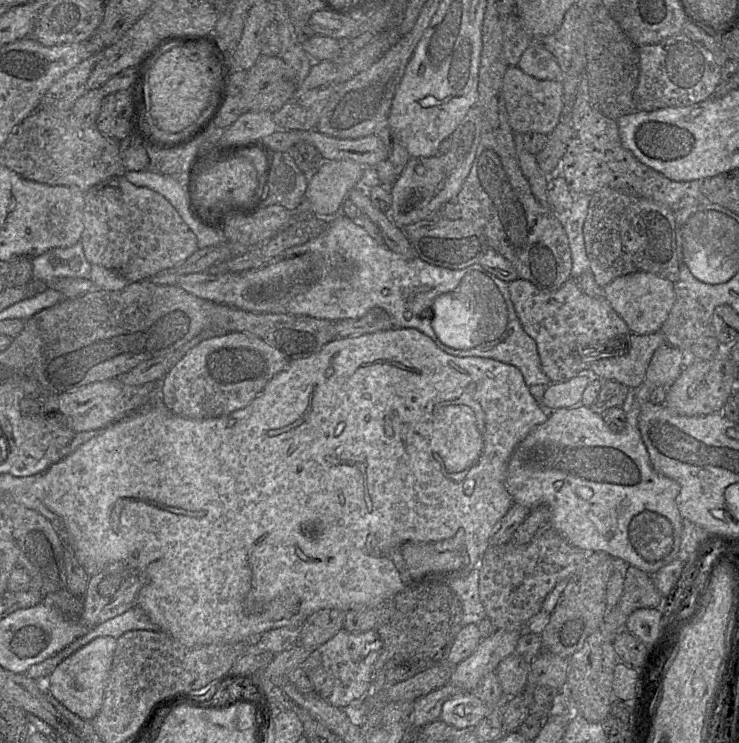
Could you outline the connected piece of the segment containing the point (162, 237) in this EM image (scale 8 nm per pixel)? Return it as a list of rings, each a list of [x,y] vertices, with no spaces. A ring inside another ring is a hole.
[[[124,176],[105,179],[84,193],[83,223],[80,242],[87,261],[114,270],[128,282],[150,279],[196,250],[194,237],[166,199],[149,188],[131,184]]]

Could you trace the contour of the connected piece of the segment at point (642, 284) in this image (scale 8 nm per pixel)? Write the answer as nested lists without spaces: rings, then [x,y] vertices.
[[[634,272],[617,277],[603,290],[605,298],[626,322],[631,333],[639,335],[659,331],[675,302],[674,283],[649,272]]]

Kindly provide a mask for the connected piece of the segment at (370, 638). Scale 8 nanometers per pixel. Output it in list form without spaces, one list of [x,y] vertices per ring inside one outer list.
[[[343,628],[327,642],[313,650],[301,667],[311,680],[313,691],[338,708],[364,697],[371,688],[371,674],[383,642],[375,629],[350,633]]]

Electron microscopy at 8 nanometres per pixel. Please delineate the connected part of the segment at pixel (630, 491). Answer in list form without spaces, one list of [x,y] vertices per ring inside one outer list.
[[[664,344],[655,350],[644,381],[637,389],[631,389],[629,401],[622,407],[626,413],[626,426],[620,433],[610,431],[602,414],[581,402],[573,407],[553,410],[544,423],[535,427],[518,444],[510,457],[505,485],[513,503],[529,510],[547,507],[551,527],[571,545],[586,553],[607,553],[649,575],[677,559],[684,520],[676,504],[680,485],[654,470],[640,433],[639,415],[653,390],[660,386],[669,387],[681,371],[682,349]]]

